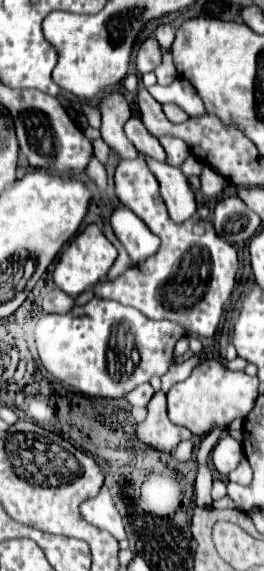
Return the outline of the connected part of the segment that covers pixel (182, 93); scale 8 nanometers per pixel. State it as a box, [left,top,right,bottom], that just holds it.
[148,77,206,117]

